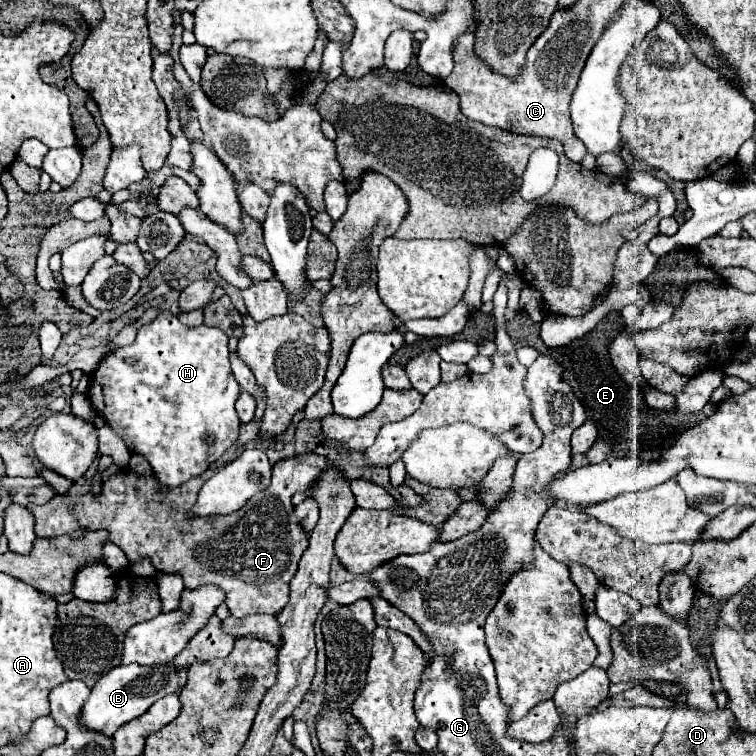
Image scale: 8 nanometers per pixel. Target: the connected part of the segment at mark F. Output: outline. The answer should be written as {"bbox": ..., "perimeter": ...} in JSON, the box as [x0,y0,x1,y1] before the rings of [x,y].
{"bbox":[27,452,329,618],"perimeter":[[[313,452],[297,454],[277,462],[273,466],[273,480],[265,496],[263,492],[253,496],[253,500],[249,500],[243,510],[237,510],[229,516],[189,516],[189,508],[193,508],[197,492],[205,484],[205,478],[201,476],[191,478],[177,488],[167,488],[167,492],[161,494],[163,486],[157,482],[155,476],[137,476],[129,468],[121,468],[107,482],[103,482],[103,492],[99,492],[98,496],[91,493],[91,479],[81,477],[88,483],[83,486],[82,492],[74,489],[74,482],[66,496],[57,495],[43,506],[29,504],[27,510],[35,516],[37,538],[57,538],[63,534],[73,534],[77,530],[89,528],[93,520],[93,530],[107,530],[109,542],[119,546],[131,564],[149,556],[159,572],[181,574],[185,588],[199,588],[205,584],[215,584],[223,588],[227,592],[225,604],[231,616],[245,618],[251,614],[277,614],[281,612],[281,608],[285,608],[289,600],[289,580],[293,580],[301,554],[309,546],[309,534],[305,534],[301,524],[297,524],[297,516],[293,516],[295,506],[291,504],[291,496],[295,492],[309,492],[309,488],[313,488],[313,480],[321,476],[321,468],[325,468],[325,464],[329,464],[327,458]]]}

